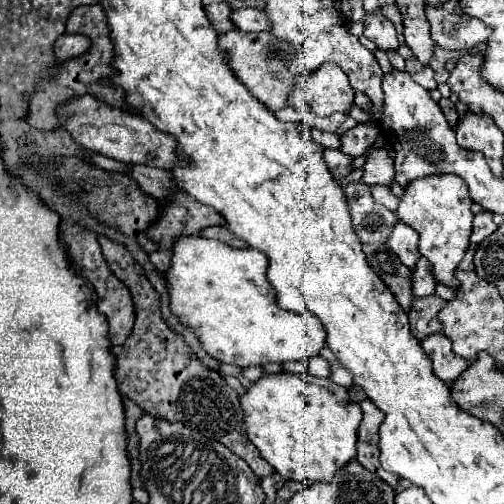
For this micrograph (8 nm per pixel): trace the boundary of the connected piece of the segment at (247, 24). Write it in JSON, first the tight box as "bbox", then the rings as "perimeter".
{"bbox":[232,7,272,33],"perimeter":[[[250,7],[236,9],[232,13],[232,21],[236,23],[236,27],[240,31],[246,31],[246,33],[250,33],[250,31],[268,31],[272,27],[262,9],[250,9]]]}

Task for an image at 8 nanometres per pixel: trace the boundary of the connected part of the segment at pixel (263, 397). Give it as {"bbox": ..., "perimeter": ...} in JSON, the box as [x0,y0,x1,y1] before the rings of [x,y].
{"bbox":[240,375,362,483],"perimeter":[[[264,375],[240,399],[246,411],[246,433],[260,455],[286,479],[304,483],[330,481],[338,469],[356,459],[362,409],[332,379],[314,375]]]}

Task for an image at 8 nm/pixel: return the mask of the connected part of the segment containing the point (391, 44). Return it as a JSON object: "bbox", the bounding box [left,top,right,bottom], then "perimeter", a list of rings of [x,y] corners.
{"bbox":[364,13,398,53],"perimeter":[[[382,13],[366,15],[364,23],[366,23],[364,35],[366,35],[370,41],[374,41],[374,43],[378,45],[378,49],[382,49],[382,51],[386,51],[386,53],[398,49],[396,29],[394,29],[394,25],[392,25]]]}

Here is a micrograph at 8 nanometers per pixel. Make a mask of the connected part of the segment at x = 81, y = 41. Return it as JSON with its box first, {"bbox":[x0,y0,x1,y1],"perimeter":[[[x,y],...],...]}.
{"bbox":[54,33,90,61],"perimeter":[[[64,33],[54,45],[55,55],[62,61],[84,55],[88,49],[90,49],[90,39],[84,35],[66,35]]]}

